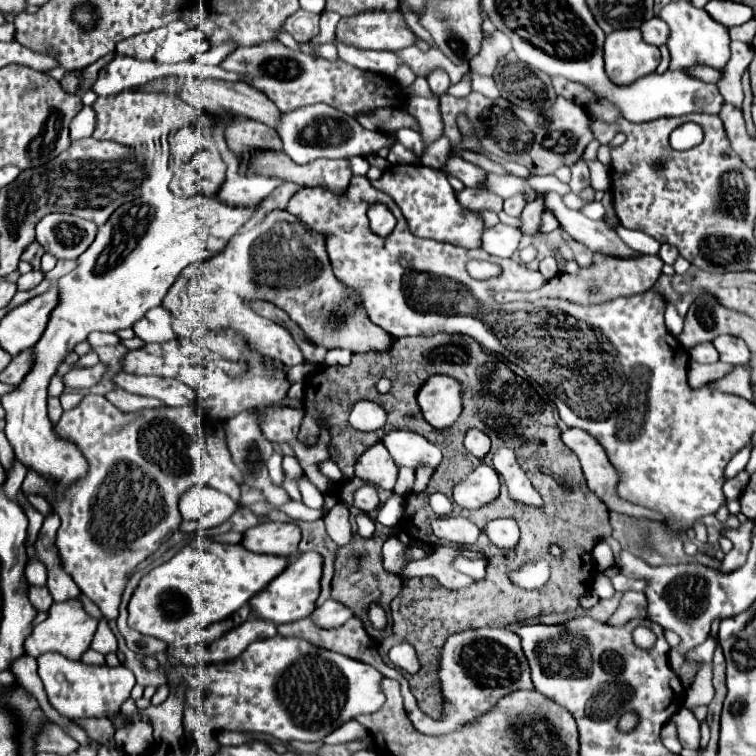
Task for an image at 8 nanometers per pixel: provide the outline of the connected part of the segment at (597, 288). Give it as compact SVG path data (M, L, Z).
M595 253L593 263L583 267L579 273L559 273L547 281L547 297L567 299L579 305L593 305L593 303L607 303L617 297L631 297L645 293L653 287L657 277L661 275L663 261L657 255L637 255L631 259L619 259Z

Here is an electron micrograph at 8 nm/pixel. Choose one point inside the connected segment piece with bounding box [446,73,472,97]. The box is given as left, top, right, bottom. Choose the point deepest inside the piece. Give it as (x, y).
(462, 88)

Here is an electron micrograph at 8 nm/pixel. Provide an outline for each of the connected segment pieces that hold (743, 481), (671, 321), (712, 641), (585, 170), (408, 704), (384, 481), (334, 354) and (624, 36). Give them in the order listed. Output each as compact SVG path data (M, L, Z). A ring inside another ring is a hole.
M741 471L741 473L737 473L735 477L731 477L731 479L727 479L725 481L725 485L723 485L723 491L725 491L725 497L731 501L731 499L737 499L741 493L743 493L743 489L747 487L747 483L749 483L749 473L747 471Z
M667 303L667 309L665 309L665 325L667 325L669 333L675 335L675 337L677 337L677 335L681 333L681 329L683 329L683 319L679 317L679 313L677 313L677 309L675 309L673 303Z
M709 635L705 643L701 643L697 649L693 649L693 651L689 653L689 657L691 657L693 661L707 663L707 661L713 659L713 651L715 651L715 647L717 647L717 637L711 637L711 635Z
M584 160L577 162L579 163L575 163L575 165L571 167L572 176L569 182L571 191L575 194L578 194L581 190L590 185L590 171L588 165Z
M483 627L483 629L467 629L461 633L451 635L445 641L445 647L441 651L441 665L439 665L439 679L441 681L463 681L463 691L457 689L445 689L443 691L443 711L439 719L433 719L419 711L415 697L407 683L403 683L403 699L405 699L405 711L411 719L411 723L421 731L429 735L443 735L449 731L457 731L459 727L471 723L481 713L489 711L501 697L519 691L519 689L533 689L531 673L527 659L523 655L519 637L501 627Z
M375 443L359 457L357 477L367 483L373 483L377 487L383 487L387 491L393 491L395 481L397 481L397 467L395 467L395 461L391 459L389 451L383 447L383 443ZM385 465L389 465L389 467L383 469Z
M329 349L325 357L325 365L347 365L351 361L351 351L347 349Z
M639 29L613 31L605 39L605 73L615 85L629 85L657 69L661 53L643 41Z

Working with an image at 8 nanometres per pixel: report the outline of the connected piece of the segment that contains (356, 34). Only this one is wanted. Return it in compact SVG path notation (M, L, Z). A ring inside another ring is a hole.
M367 11L355 17L343 17L337 25L337 39L355 45L359 49L385 49L385 51L399 51L405 47L415 45L417 35L407 27L403 15L399 11Z

